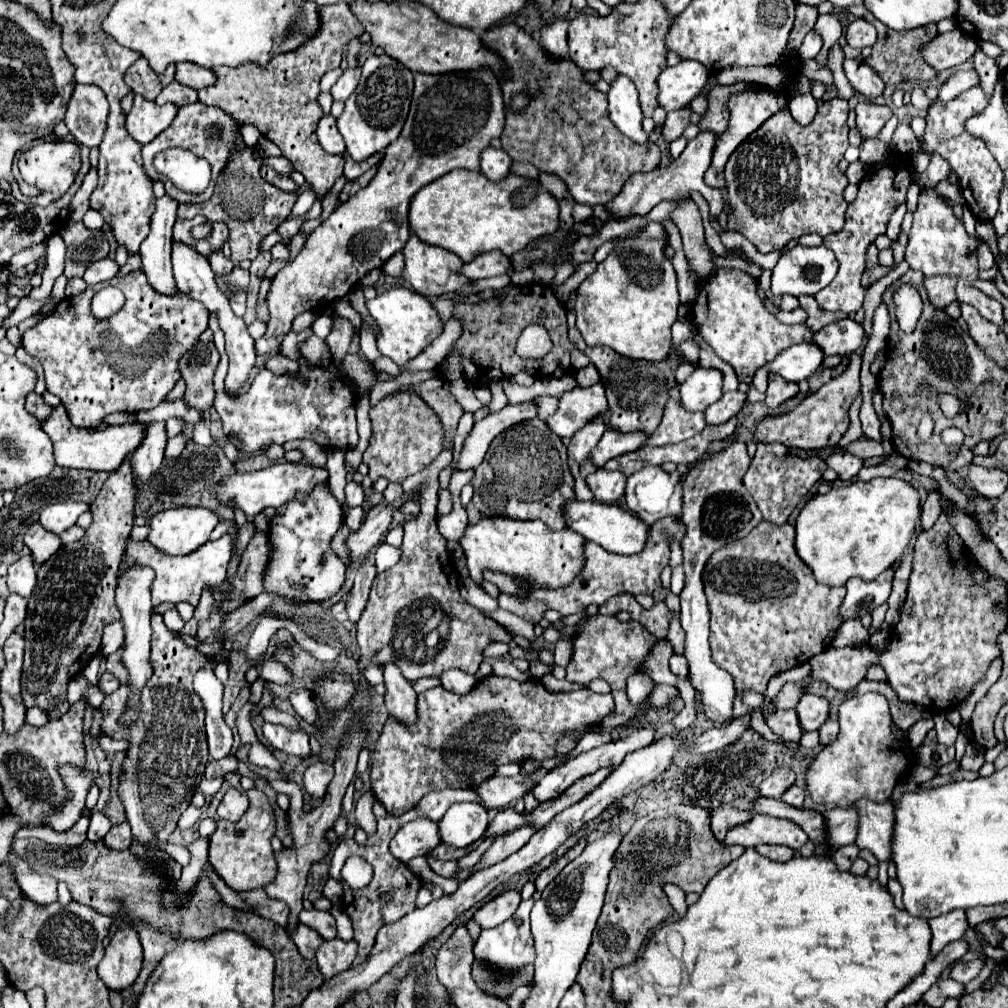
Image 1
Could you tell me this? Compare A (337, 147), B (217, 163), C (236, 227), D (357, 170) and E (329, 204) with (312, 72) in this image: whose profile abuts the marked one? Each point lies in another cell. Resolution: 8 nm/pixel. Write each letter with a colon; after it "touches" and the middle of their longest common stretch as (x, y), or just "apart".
A: touches (327, 150)
B: touches (223, 110)
C: touches (282, 221)
D: touches (344, 164)
E: touches (323, 195)

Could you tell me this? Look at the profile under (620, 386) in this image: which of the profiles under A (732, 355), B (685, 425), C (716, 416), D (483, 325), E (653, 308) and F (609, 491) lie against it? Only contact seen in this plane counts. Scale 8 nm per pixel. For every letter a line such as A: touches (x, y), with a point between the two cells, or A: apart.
A: apart
B: touches (661, 418)
C: apart
D: touches (577, 346)
E: touches (620, 353)
F: apart

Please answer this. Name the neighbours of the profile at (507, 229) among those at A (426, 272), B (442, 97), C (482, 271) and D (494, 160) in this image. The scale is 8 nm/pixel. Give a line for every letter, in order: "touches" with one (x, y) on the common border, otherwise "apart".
A: touches (439, 247)
B: touches (429, 183)
C: touches (490, 251)
D: touches (491, 180)

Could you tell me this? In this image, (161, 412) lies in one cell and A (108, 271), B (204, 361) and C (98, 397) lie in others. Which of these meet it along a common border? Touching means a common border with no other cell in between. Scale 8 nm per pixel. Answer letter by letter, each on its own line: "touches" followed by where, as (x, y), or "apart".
A: apart
B: touches (193, 409)
C: touches (148, 409)

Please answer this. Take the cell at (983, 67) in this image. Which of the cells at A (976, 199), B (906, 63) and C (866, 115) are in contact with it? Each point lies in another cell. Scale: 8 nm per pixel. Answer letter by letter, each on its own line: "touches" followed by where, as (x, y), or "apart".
A: touches (983, 91)
B: apart
C: apart

